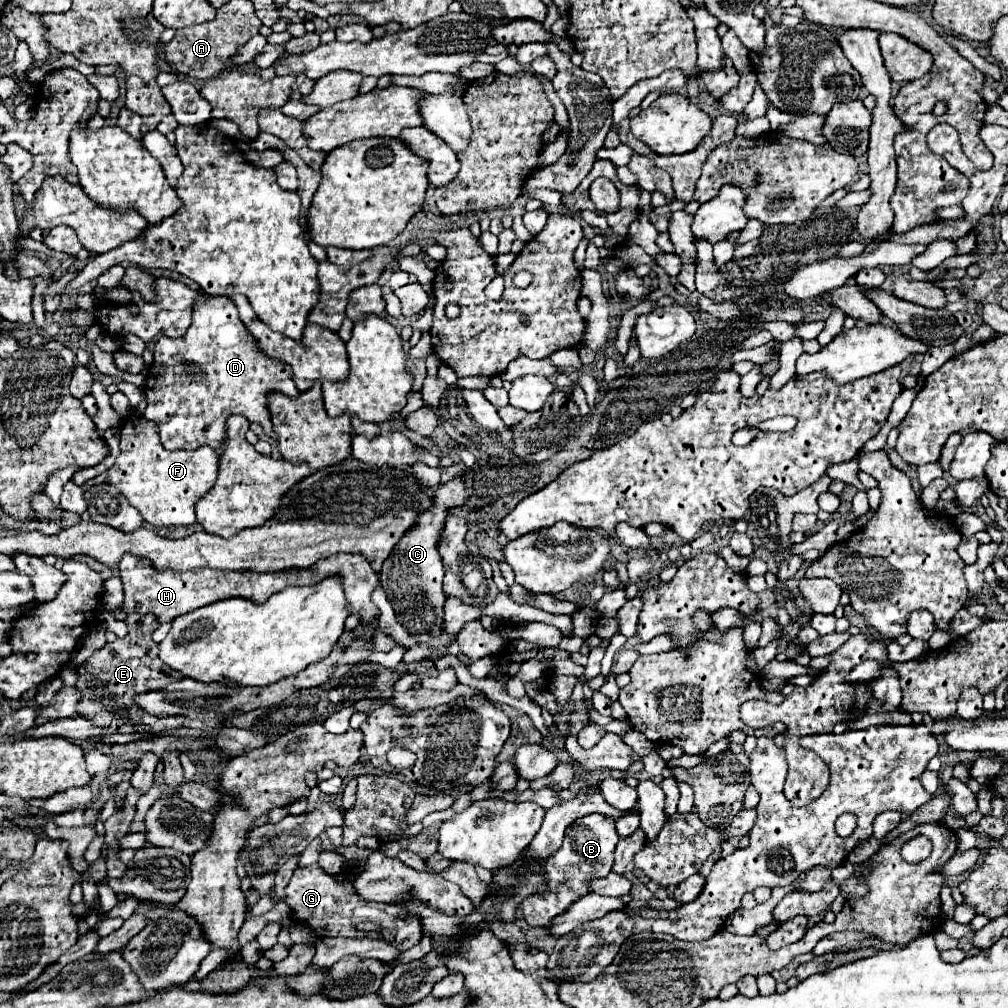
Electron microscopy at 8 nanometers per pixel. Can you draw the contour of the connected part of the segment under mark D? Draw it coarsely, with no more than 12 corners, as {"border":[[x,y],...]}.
{"border":[[226,297],[162,337],[142,393],[168,451],[222,453],[266,397],[300,395]]}

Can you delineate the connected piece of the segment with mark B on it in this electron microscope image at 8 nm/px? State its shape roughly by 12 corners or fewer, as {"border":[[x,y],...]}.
{"border":[[586,815],[544,865],[546,889],[520,903],[550,927],[612,871],[614,819]]}

